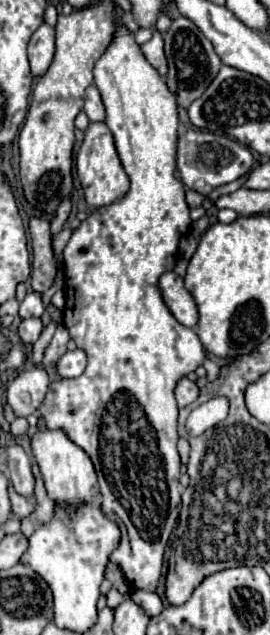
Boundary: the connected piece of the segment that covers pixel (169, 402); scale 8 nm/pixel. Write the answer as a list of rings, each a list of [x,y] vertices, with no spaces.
[[[118,22],[118,28],[112,36],[110,46],[106,48],[106,52],[96,60],[94,64],[94,84],[100,90],[104,108],[106,108],[106,126],[112,130],[114,140],[116,140],[116,150],[118,156],[122,160],[122,166],[130,178],[130,188],[124,196],[120,196],[116,202],[112,202],[110,206],[102,206],[96,212],[92,212],[84,222],[80,222],[78,230],[74,230],[72,238],[68,240],[68,244],[62,250],[62,258],[64,258],[64,274],[66,274],[66,306],[62,310],[62,322],[66,324],[70,338],[76,342],[76,346],[80,350],[86,352],[88,356],[88,366],[84,370],[82,376],[78,378],[70,378],[70,380],[56,380],[50,384],[50,390],[40,406],[40,414],[42,420],[48,428],[56,430],[62,428],[72,442],[76,442],[82,450],[88,452],[88,456],[94,462],[96,474],[98,474],[98,482],[100,482],[100,506],[108,516],[114,516],[116,520],[120,520],[126,526],[128,538],[130,538],[130,556],[124,558],[126,560],[126,568],[120,568],[122,574],[128,580],[128,586],[132,590],[146,590],[146,592],[156,592],[158,582],[162,578],[162,562],[164,562],[164,552],[170,540],[170,534],[176,526],[178,520],[178,512],[180,512],[180,456],[176,450],[176,442],[178,442],[178,432],[176,432],[176,420],[178,420],[178,406],[176,406],[176,398],[174,398],[174,388],[178,384],[180,378],[190,376],[192,372],[196,372],[198,366],[202,366],[204,362],[204,348],[200,338],[196,338],[196,332],[192,328],[182,326],[166,308],[162,296],[160,296],[160,288],[158,288],[158,278],[164,272],[170,272],[176,264],[176,254],[178,254],[178,242],[180,238],[190,230],[190,208],[186,204],[184,198],[184,184],[174,178],[174,170],[176,170],[176,138],[178,138],[178,106],[176,106],[176,98],[174,94],[168,90],[166,82],[160,78],[160,74],[152,68],[152,64],[146,60],[146,56],[142,54],[140,46],[134,40],[134,34],[122,24]]]

